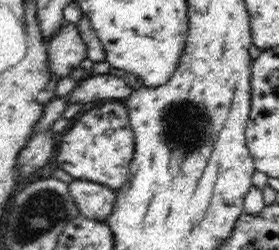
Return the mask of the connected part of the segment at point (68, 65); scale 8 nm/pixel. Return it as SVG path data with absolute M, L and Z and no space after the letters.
M73 24L63 25L60 33L49 41L47 53L50 75L59 76L59 79L70 76L88 55L85 43Z

